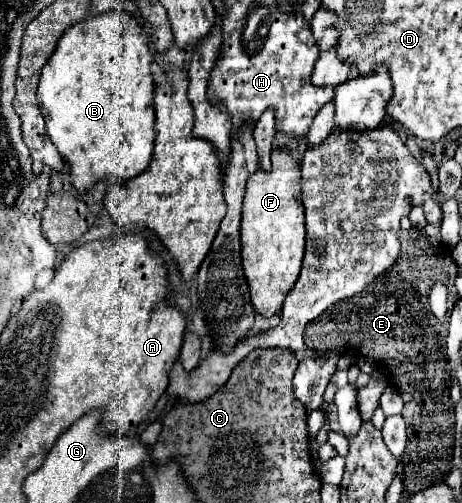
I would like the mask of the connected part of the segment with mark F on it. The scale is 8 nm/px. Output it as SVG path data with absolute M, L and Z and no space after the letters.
M274 150L272 152L272 170L266 174L262 170L254 172L250 180L246 182L246 194L244 194L244 208L242 208L242 266L244 274L250 286L250 298L254 304L254 310L262 314L264 318L272 318L280 314L284 298L288 296L290 288L296 284L302 258L304 258L304 206L300 198L300 168L290 158L286 150Z

